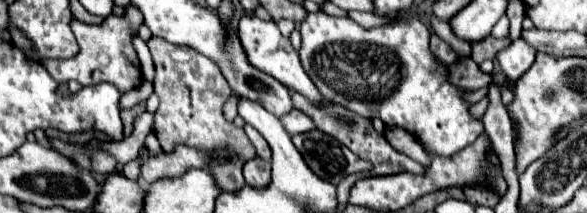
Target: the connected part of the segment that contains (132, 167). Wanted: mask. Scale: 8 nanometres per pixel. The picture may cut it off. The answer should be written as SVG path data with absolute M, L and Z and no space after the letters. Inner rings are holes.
M147 148L143 150L143 154L141 154L141 158L135 158L135 160L131 160L131 162L127 162L125 164L125 176L129 178L129 180L137 180L139 178L139 174L141 174L141 166L147 162Z

